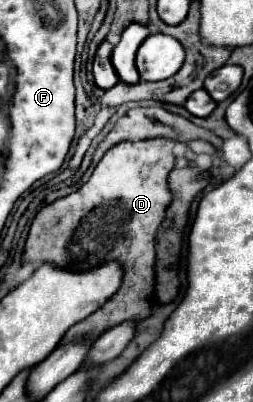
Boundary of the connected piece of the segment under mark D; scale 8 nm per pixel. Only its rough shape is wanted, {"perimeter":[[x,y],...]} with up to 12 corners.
{"perimeter":[[172,139],[124,141],[32,221],[24,263],[120,289],[60,345],[152,315]]}

